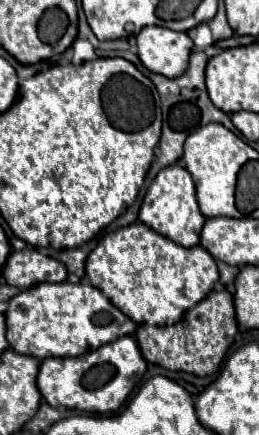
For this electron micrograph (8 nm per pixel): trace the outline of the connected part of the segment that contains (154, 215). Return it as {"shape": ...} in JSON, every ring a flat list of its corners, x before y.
{"shape":[[179,164,167,166,155,176,155,180,151,182,151,186,143,198,143,204,139,210,139,220,143,224,147,224,149,228,153,228,155,232,171,238,173,242,177,242,185,248,199,244,199,232,203,228,205,216,201,214,199,206,197,206,193,178,183,166,179,166]]}

